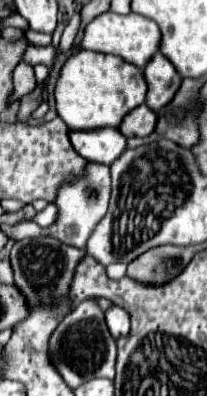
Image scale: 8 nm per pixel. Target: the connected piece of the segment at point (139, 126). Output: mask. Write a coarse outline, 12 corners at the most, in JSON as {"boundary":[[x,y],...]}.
{"boundary":[[146,104],[126,114],[118,128],[126,138],[150,136],[158,116]]}

